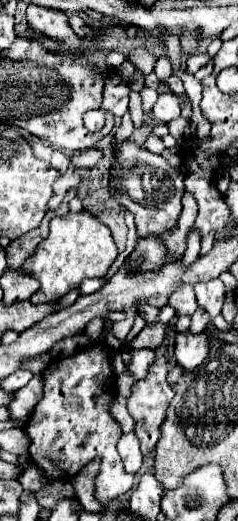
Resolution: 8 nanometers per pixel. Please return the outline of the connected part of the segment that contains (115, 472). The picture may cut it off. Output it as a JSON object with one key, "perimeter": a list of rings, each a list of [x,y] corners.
{"perimeter":[[[93,343],[85,351],[57,359],[57,371],[47,371],[43,399],[33,409],[25,427],[31,439],[31,459],[49,479],[61,475],[73,477],[93,457],[103,457],[101,473],[97,477],[97,495],[103,505],[133,487],[133,477],[121,465],[115,449],[119,439],[119,423],[109,413],[109,403],[115,395],[115,377],[109,365],[109,349],[103,343]]]}

